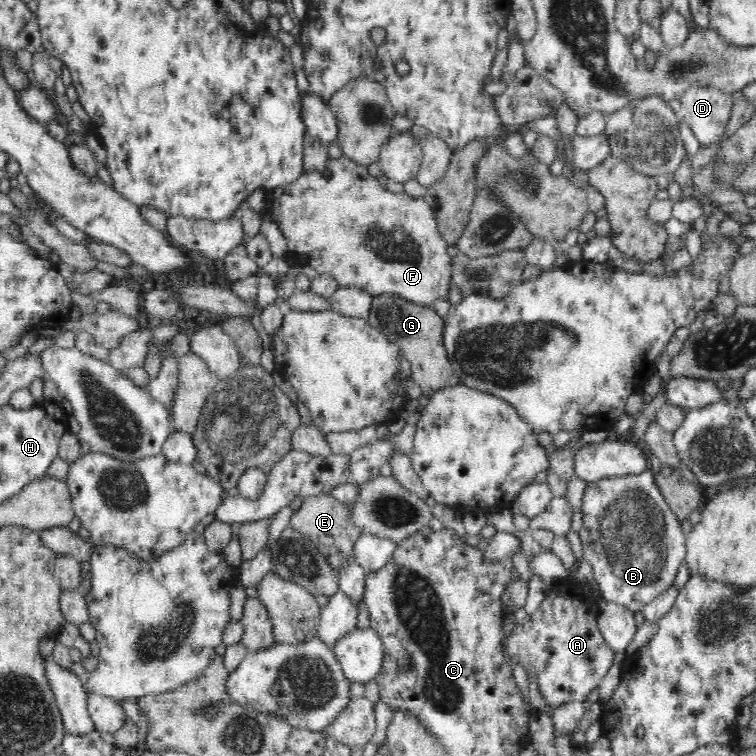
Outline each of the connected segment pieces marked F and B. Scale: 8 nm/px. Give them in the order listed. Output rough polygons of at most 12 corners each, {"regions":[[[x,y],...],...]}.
{"regions":[[[344,156],[273,195],[288,257],[340,287],[448,298],[423,198]],[[651,468],[586,482],[577,533],[607,603],[674,583],[687,535]]]}

